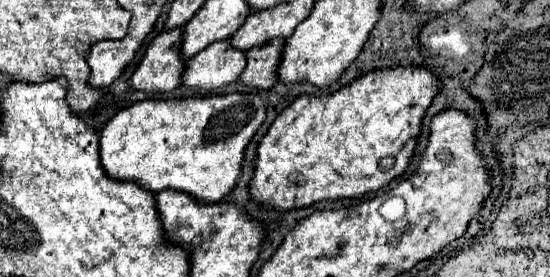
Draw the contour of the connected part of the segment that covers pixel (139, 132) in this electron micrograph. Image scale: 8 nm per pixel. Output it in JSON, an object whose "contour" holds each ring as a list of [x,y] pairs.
{"contour":[[[232,92],[218,96],[190,96],[174,100],[144,100],[130,108],[120,110],[100,132],[100,156],[104,170],[116,180],[138,180],[142,188],[160,192],[166,188],[186,192],[196,200],[220,202],[236,186],[242,164],[244,148],[266,120],[266,102],[256,92]]]}

